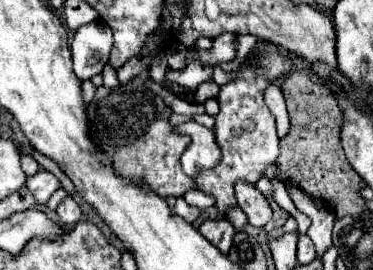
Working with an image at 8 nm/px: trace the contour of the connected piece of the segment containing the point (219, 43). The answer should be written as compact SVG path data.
M221 33L219 37L215 37L211 51L197 51L193 53L193 57L207 65L221 65L225 61L233 61L237 55L235 41L237 37L233 33Z

